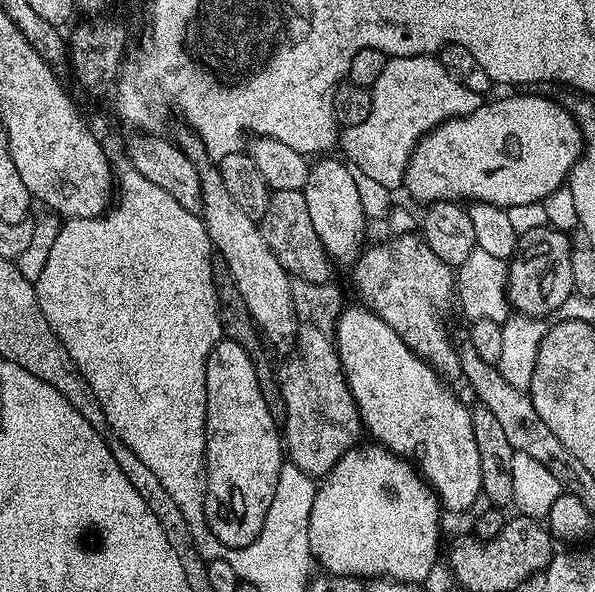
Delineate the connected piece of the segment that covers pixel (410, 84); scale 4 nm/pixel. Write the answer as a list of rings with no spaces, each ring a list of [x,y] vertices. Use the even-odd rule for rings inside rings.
[[[436,55],[386,59],[383,74],[375,78],[371,89],[371,114],[367,114],[361,125],[351,126],[340,133],[340,155],[371,183],[381,188],[400,189],[405,168],[418,142],[444,120],[453,119],[453,88],[455,81],[452,74],[441,65]]]

